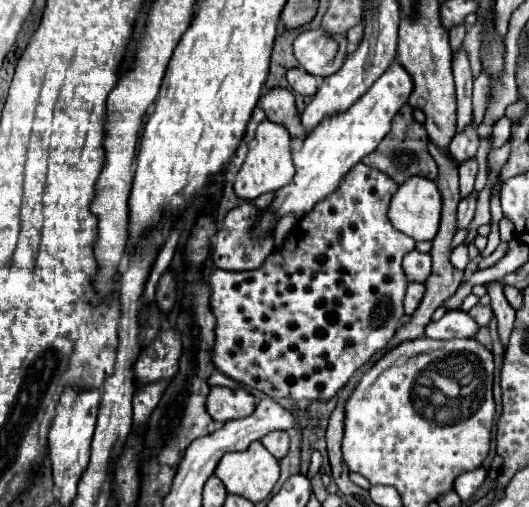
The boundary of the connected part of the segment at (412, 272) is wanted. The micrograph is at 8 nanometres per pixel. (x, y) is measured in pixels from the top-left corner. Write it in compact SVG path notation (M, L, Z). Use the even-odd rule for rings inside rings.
M410 251L410 253L404 257L402 269L404 269L404 275L406 275L408 281L426 283L426 279L430 277L430 259L428 259L428 253Z

